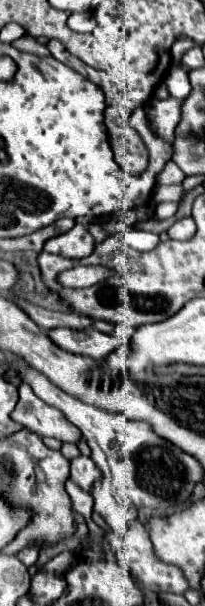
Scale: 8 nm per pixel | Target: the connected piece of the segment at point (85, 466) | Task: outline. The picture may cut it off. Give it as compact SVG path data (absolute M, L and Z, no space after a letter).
M78 455L70 459L70 477L76 481L84 491L92 489L92 483L100 479L100 471L96 469L94 461L86 455Z

